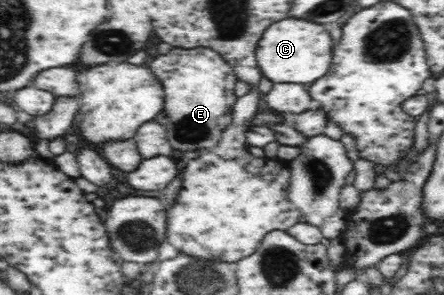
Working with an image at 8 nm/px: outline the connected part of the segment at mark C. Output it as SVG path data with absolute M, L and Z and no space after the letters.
M293 16L276 21L261 36L256 52L258 68L271 81L311 85L329 73L333 60L333 39L325 25Z

